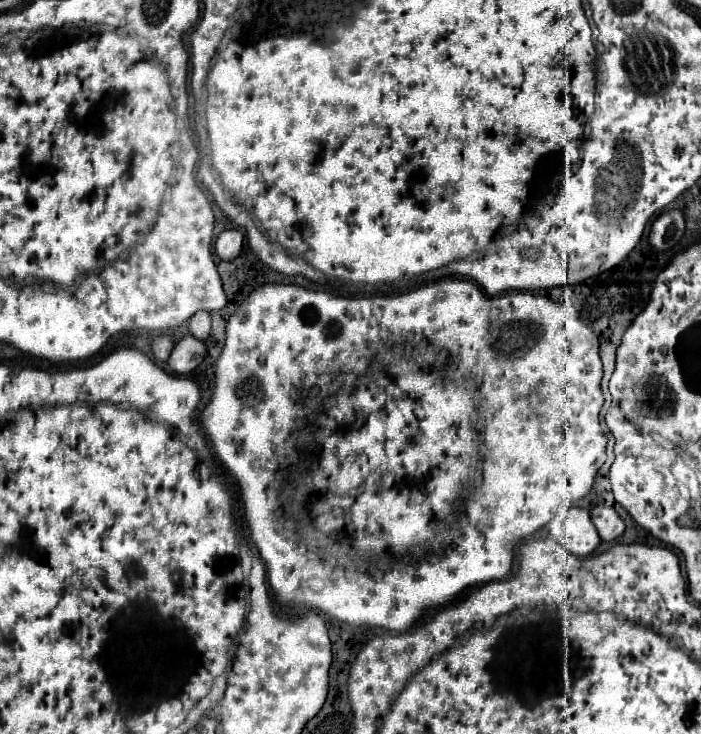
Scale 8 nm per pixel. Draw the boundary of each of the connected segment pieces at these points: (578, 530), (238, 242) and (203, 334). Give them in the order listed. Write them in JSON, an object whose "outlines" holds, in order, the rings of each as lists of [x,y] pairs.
{"outlines":[[[[570,507],[568,517],[564,519],[564,535],[560,539],[560,545],[572,555],[586,557],[598,547],[598,543],[600,535],[592,525],[590,513],[582,507]]],[[[228,229],[228,231],[222,231],[216,239],[216,255],[222,259],[222,261],[234,261],[240,251],[242,251],[242,241],[244,241],[244,235],[242,231],[238,229]]],[[[198,311],[196,315],[190,317],[190,333],[202,341],[210,335],[210,313],[208,311]]]]}

